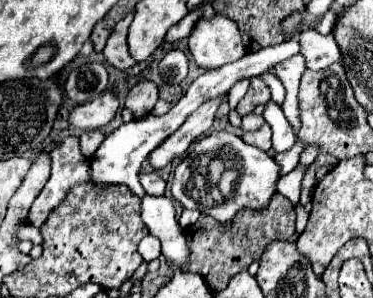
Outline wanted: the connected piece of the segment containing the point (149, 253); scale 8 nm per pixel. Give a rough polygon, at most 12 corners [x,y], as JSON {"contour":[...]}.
{"contour":[[145,235],[139,243],[139,253],[145,261],[161,255],[157,237]]}

